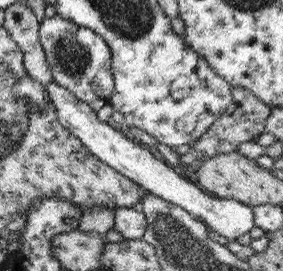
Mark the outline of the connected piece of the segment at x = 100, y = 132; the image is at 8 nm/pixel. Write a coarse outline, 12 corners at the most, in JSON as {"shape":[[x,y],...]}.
{"shape":[[66,88],[45,98],[89,153],[230,241],[252,207],[205,194]]}

